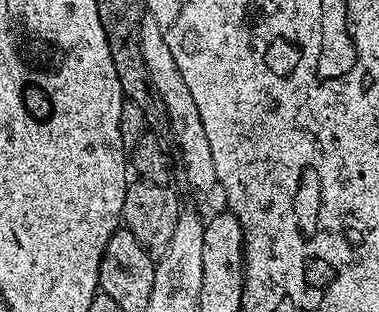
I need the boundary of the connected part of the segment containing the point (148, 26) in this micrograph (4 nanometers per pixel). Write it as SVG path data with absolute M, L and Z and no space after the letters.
M146 16L143 28L139 32L139 49L143 52L143 60L147 63L151 81L159 96L163 96L163 108L167 108L169 123L173 129L172 137L177 138L177 146L181 149L181 162L185 165L185 178L197 190L209 190L218 185L215 159L211 156L211 143L207 140L207 132L203 128L203 119L199 116L199 107L191 100L191 88L187 88L183 80L183 72L179 72L179 64L175 64L175 56L171 56L171 48L163 44L163 32L159 32L159 24Z

